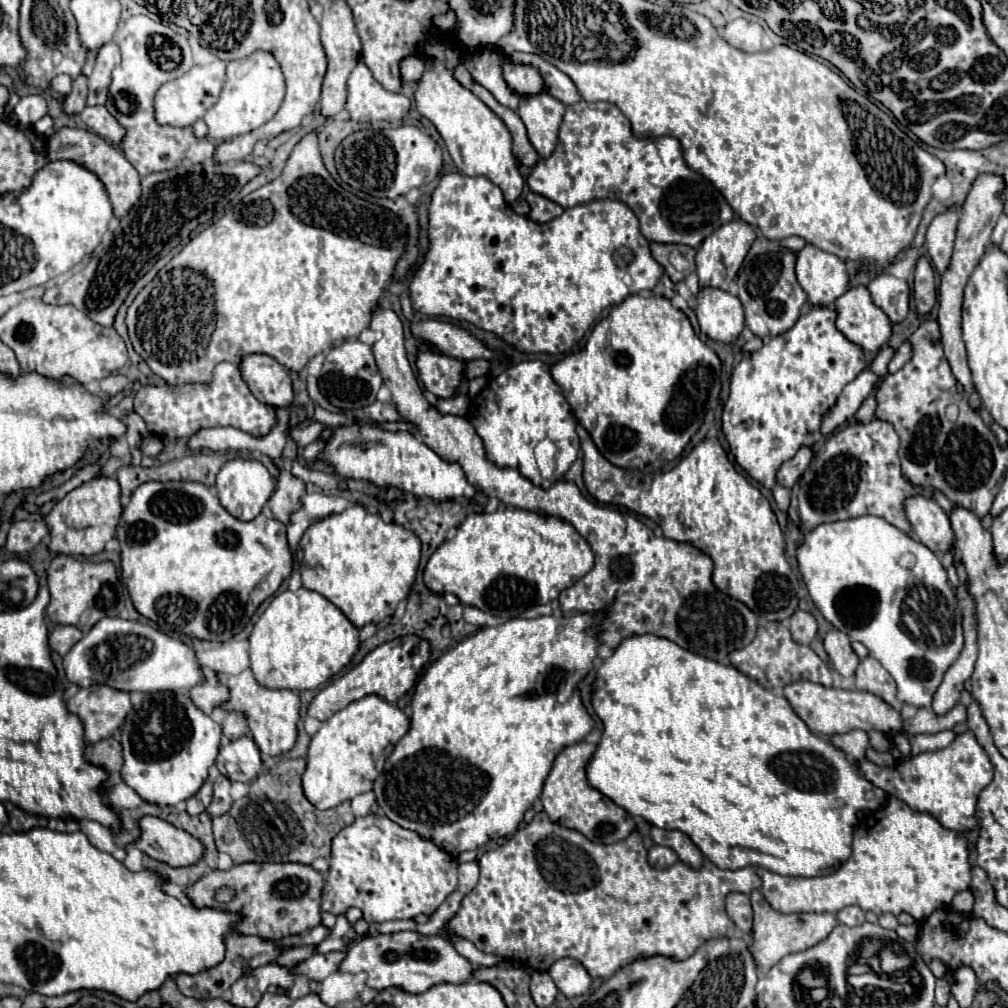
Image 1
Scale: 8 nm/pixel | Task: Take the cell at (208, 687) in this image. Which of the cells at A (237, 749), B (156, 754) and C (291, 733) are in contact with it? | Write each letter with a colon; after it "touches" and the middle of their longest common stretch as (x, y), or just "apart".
A: apart
B: touches (197, 706)
C: touches (226, 687)

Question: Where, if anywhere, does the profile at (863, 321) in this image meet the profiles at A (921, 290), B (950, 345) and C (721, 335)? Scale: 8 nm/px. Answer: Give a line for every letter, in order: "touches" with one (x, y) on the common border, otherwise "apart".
A: apart
B: apart
C: apart

